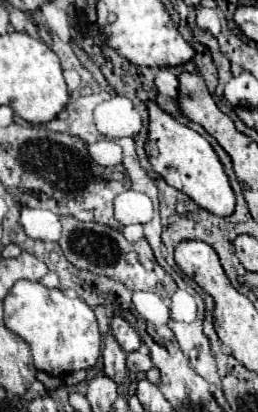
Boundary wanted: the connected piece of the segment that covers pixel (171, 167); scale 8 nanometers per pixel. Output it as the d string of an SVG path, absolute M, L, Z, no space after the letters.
M149 101L149 137L145 143L145 151L149 155L149 163L153 171L159 173L171 187L183 191L197 205L217 217L229 217L235 213L235 193L229 185L229 177L225 175L223 163L213 151L211 143L199 135L197 131L181 125L169 113L157 107L157 103Z

